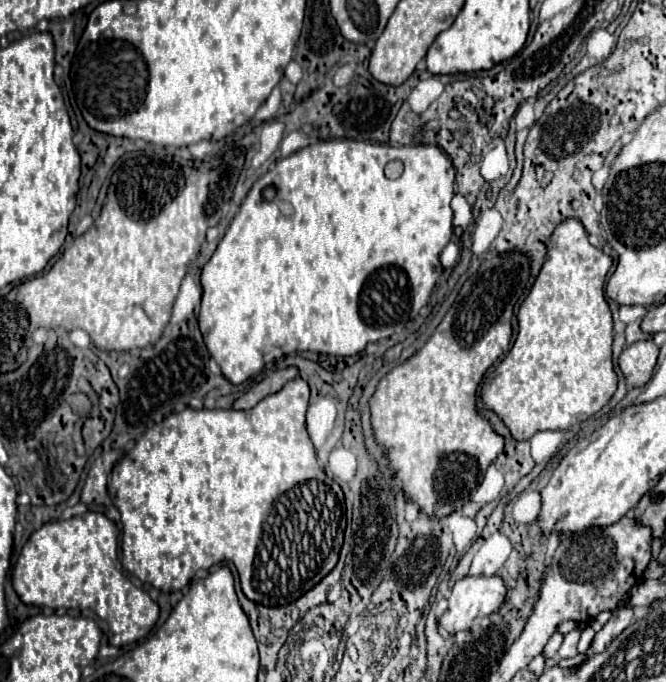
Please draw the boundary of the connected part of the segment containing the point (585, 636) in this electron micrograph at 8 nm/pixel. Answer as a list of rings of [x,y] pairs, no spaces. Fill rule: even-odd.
[[[587,626],[583,629],[583,633],[581,633],[581,641],[579,641],[579,645],[577,645],[577,651],[579,651],[581,655],[585,655],[585,653],[587,653],[587,649],[589,648],[594,635],[595,631],[591,626]]]

